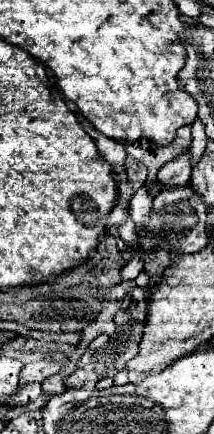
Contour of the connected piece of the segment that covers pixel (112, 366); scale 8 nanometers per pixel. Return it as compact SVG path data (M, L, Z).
M135 321L133 325L119 325L117 333L111 335L109 345L101 349L99 357L93 357L85 367L75 371L67 387L69 389L81 389L87 379L105 379L105 377L115 377L129 359L133 359L139 351L139 341L143 335L143 325L145 321Z

